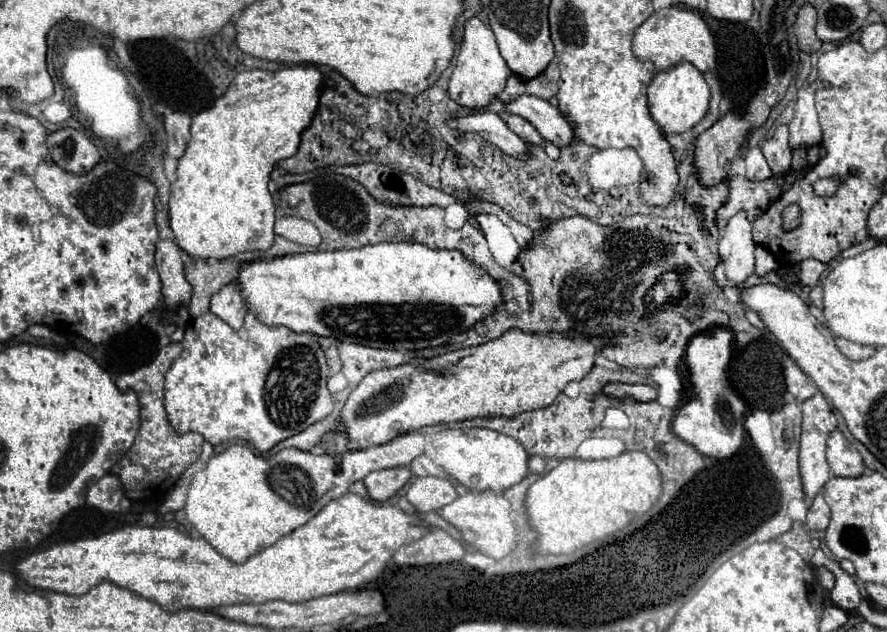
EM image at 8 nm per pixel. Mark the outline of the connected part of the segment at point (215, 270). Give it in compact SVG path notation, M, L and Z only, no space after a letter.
M225 258L225 260L207 260L207 262L189 262L185 264L185 274L189 284L193 286L191 292L191 304L189 304L189 314L201 316L209 310L209 300L211 296L231 280L235 280L241 272L243 264L235 264L235 260Z

